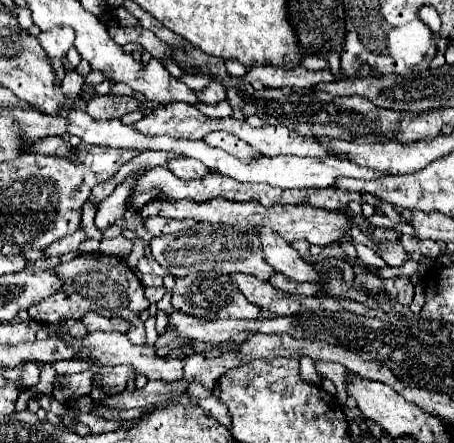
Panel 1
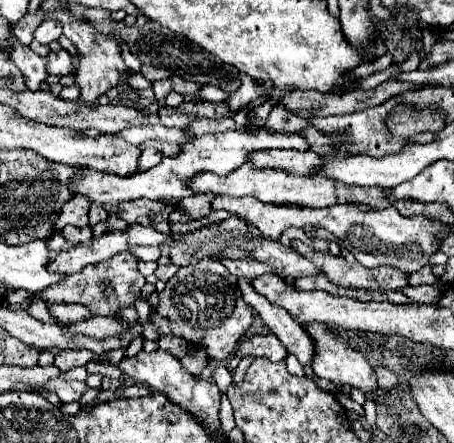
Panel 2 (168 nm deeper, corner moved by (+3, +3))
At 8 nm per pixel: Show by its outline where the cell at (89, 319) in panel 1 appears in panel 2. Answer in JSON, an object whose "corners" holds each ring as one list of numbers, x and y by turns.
{"corners":[[49,304,49,312,63,324,73,324,73,322,93,318,89,308,85,308,81,304]]}

